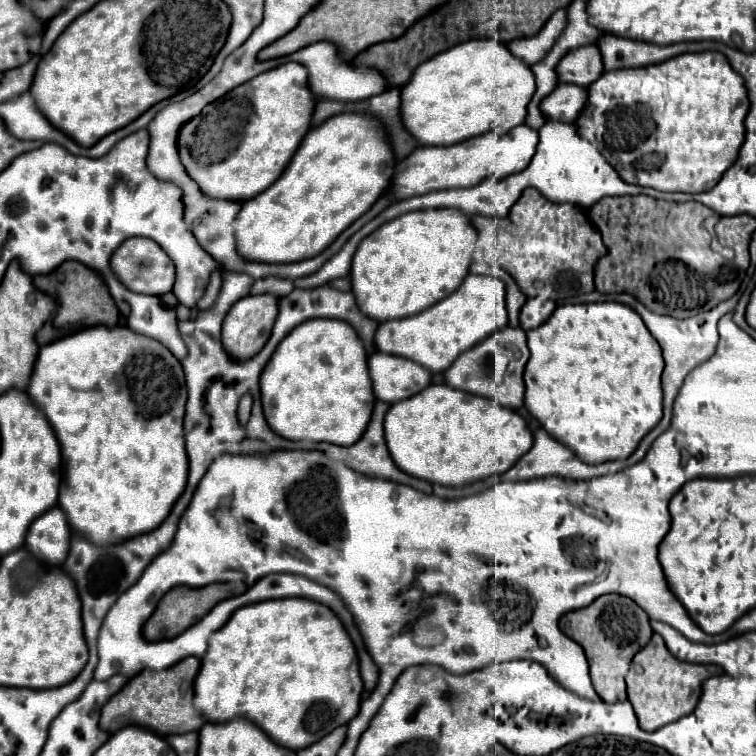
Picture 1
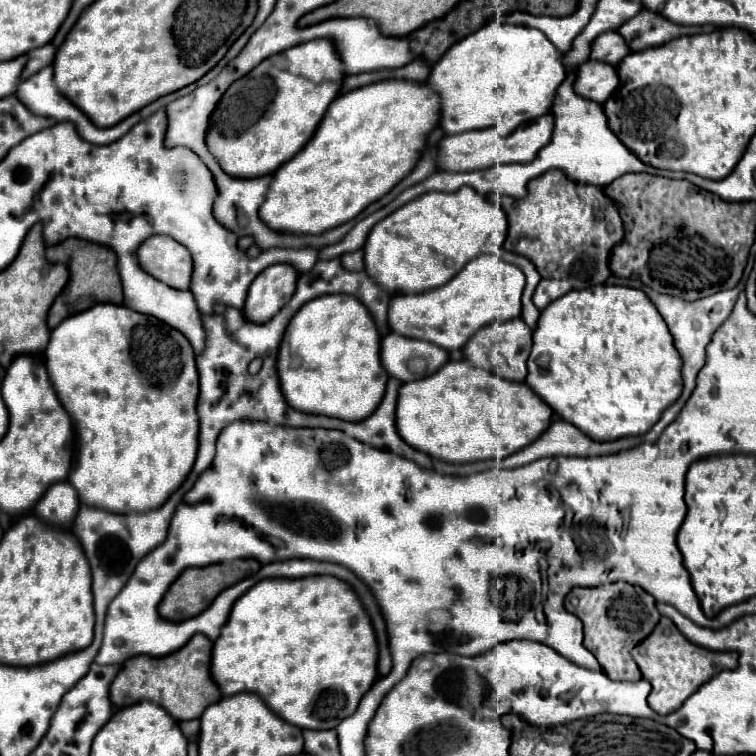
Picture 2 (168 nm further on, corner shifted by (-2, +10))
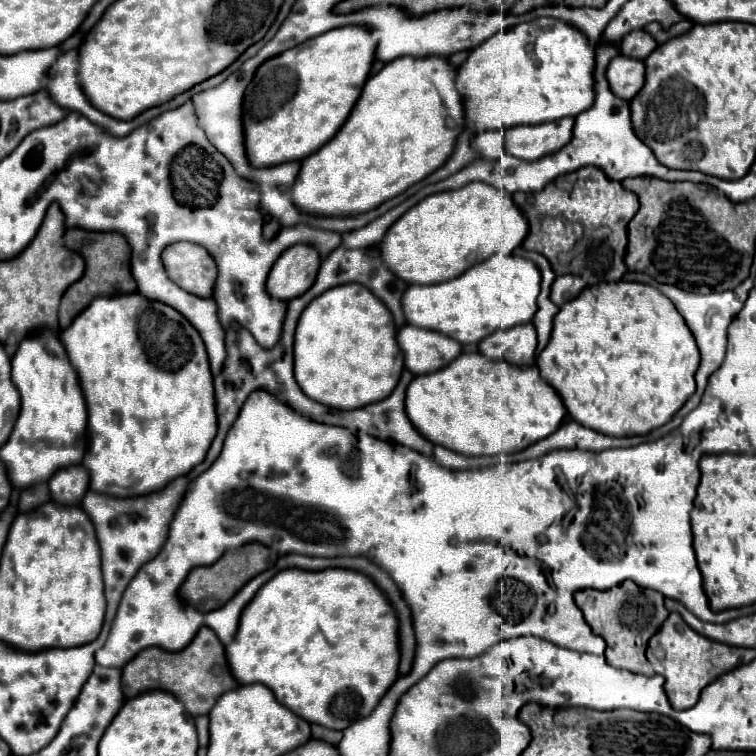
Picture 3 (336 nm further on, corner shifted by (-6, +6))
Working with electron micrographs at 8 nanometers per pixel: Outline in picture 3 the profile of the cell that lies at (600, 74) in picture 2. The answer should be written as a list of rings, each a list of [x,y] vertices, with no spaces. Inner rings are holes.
[[[617,56],[611,60],[607,78],[611,82],[611,90],[625,100],[631,100],[639,88],[643,88],[645,80],[645,62],[629,56]]]

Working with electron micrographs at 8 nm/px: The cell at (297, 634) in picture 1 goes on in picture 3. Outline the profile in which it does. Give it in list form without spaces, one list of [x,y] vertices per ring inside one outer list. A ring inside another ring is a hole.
[[[285,568],[277,572],[243,610],[237,636],[225,650],[231,672],[239,678],[239,684],[261,682],[273,690],[283,706],[303,720],[333,730],[345,730],[353,722],[369,716],[397,680],[399,620],[381,588],[361,572],[345,568],[319,572]]]

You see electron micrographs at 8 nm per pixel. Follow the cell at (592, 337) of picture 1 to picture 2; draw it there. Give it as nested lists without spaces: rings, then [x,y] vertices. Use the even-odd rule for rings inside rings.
[[[601,284],[601,286],[591,286],[591,288],[585,288],[585,290],[571,290],[563,298],[555,300],[555,304],[545,308],[541,312],[539,320],[537,320],[537,326],[533,330],[533,350],[531,350],[531,356],[527,360],[527,366],[529,366],[529,374],[525,378],[525,384],[553,412],[557,412],[569,424],[575,424],[583,434],[587,434],[595,442],[609,442],[609,440],[619,440],[619,438],[625,438],[625,436],[641,436],[641,434],[645,434],[661,418],[663,410],[677,400],[677,396],[681,394],[681,388],[683,388],[679,352],[673,346],[673,338],[671,338],[671,334],[667,330],[667,324],[663,322],[663,318],[655,310],[653,302],[641,290],[627,288],[627,286],[605,286],[605,284]]]

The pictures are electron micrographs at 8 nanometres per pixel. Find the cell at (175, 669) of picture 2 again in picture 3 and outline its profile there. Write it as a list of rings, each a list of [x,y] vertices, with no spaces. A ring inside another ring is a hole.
[[[203,626],[197,632],[195,640],[191,640],[191,644],[187,648],[183,648],[179,652],[167,652],[163,648],[145,648],[143,652],[139,652],[139,656],[135,656],[123,668],[123,694],[125,694],[125,698],[133,698],[133,696],[137,696],[145,690],[151,690],[151,688],[167,690],[167,692],[175,694],[177,700],[193,716],[209,714],[209,710],[213,708],[217,698],[221,694],[233,690],[235,684],[239,684],[239,682],[233,678],[231,668],[227,664],[225,646],[219,642],[215,632],[207,626]]]

